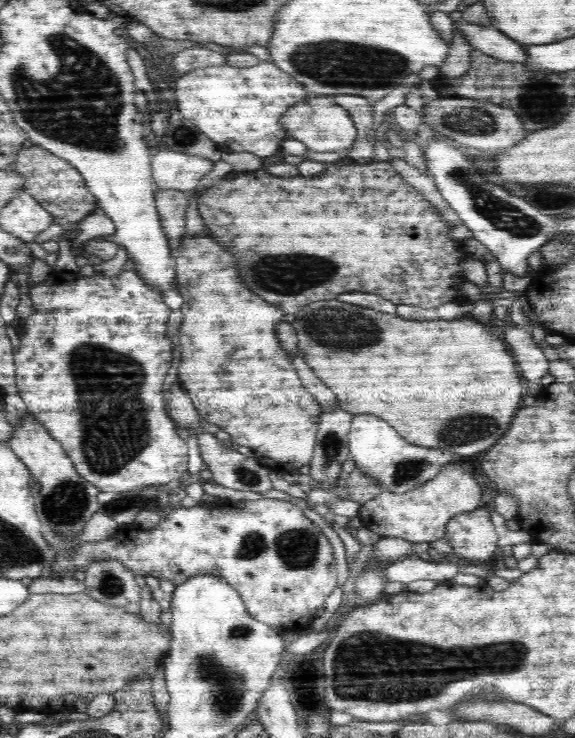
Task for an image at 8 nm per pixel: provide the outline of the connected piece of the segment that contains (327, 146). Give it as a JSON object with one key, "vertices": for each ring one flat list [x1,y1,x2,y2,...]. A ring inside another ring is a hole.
{"vertices":[[310,95,307,99,294,104,290,110,281,114,279,121,285,128,285,135,303,142,310,152,332,152,352,147,357,129,350,113,336,103,327,102,324,96]]}

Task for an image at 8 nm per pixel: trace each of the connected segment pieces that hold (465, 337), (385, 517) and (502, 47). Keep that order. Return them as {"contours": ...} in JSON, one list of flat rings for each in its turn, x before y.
{"contours":[[[336,298,334,300,311,302,303,306,297,312,291,324,294,326,294,330,298,332,297,346,300,348,300,352,304,354,304,360,308,362,308,366,312,366,312,370,316,370,320,380,336,394,338,406,342,406,342,410,348,410,353,417,356,414,378,416,378,418,386,420,404,440,417,446,424,446,424,448,428,449,440,448,440,450,446,450,458,456,474,456,474,454,479,452,488,451,492,444,496,444,504,436,514,412,521,408,518,404,522,402,524,394,527,394,527,392,524,392,526,388,522,386,522,380,518,376,516,362,510,356,510,352,506,350,506,344,500,340,502,336,497,332,496,334,490,334,488,328,490,330,495,329,491,325,478,322,478,320,406,320,396,313,386,314,379,310,342,302]],[[458,463,444,466,440,473,419,488,396,495,384,491,372,500,361,504,359,518,363,528,384,538,400,538,408,542,432,542,444,537,448,522,461,513,477,510,480,506,480,484,472,470]],[[464,20,454,22,453,26,458,29,472,48,488,54,488,56,494,56,494,58,500,58,506,62,523,63,524,60,527,60,524,46,516,44,514,40,494,28,466,23]]]}

